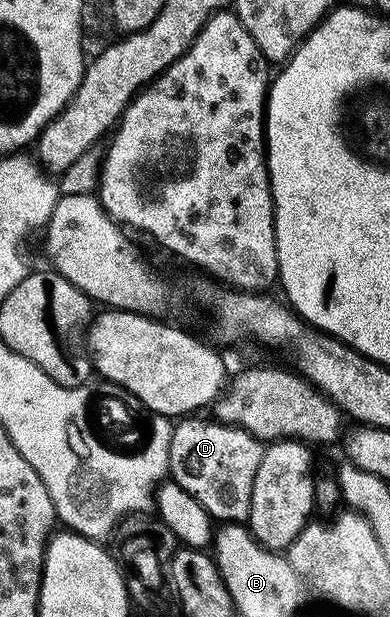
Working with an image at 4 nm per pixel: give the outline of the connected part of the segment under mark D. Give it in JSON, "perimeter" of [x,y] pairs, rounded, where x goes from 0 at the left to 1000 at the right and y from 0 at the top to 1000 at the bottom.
{"perimeter":[[[472,676],[441,694],[433,728],[431,770],[546,843],[577,848],[626,848],[641,831],[641,799],[651,799],[651,771],[672,747],[679,720],[631,695],[592,692],[551,677]]]}

